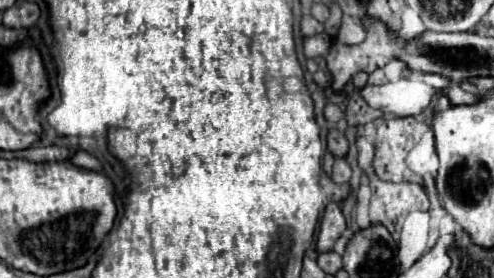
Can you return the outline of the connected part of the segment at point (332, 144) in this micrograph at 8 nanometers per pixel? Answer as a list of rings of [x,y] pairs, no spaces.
[[[329,129],[329,133],[327,133],[327,151],[331,151],[335,157],[345,157],[345,153],[347,153],[347,139],[345,139],[343,131]]]

